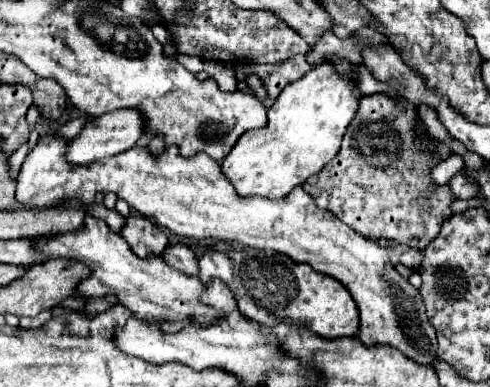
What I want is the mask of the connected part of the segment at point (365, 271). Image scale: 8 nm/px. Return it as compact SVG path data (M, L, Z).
M52 134L42 136L26 156L16 178L16 202L24 208L48 208L72 198L90 204L96 192L114 192L160 228L168 228L178 236L190 240L216 238L286 254L294 262L308 264L316 272L336 278L350 290L360 310L358 338L364 344L388 344L420 364L436 360L436 330L426 318L424 302L418 290L394 270L386 248L378 246L372 238L360 236L334 218L332 212L320 210L302 186L296 186L278 200L242 198L222 174L218 162L206 154L184 158L176 146L164 148L162 156L152 156L148 148L134 146L90 166L70 166L64 154L66 140Z

